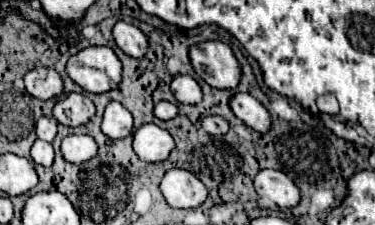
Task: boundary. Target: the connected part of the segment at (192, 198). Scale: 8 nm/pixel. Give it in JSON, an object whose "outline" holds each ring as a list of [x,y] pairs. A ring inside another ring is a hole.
{"outline":[[[185,169],[165,171],[159,183],[159,191],[175,209],[193,209],[207,199],[207,187]]]}

